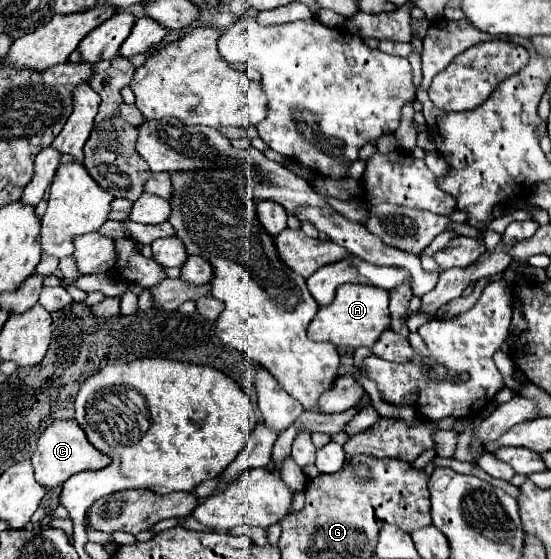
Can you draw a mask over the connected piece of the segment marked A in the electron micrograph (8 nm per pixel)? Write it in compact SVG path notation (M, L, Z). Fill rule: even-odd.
M342 285L336 289L336 297L330 305L320 307L312 323L308 325L308 337L312 341L330 341L342 347L372 347L380 333L390 327L388 291L368 285Z

